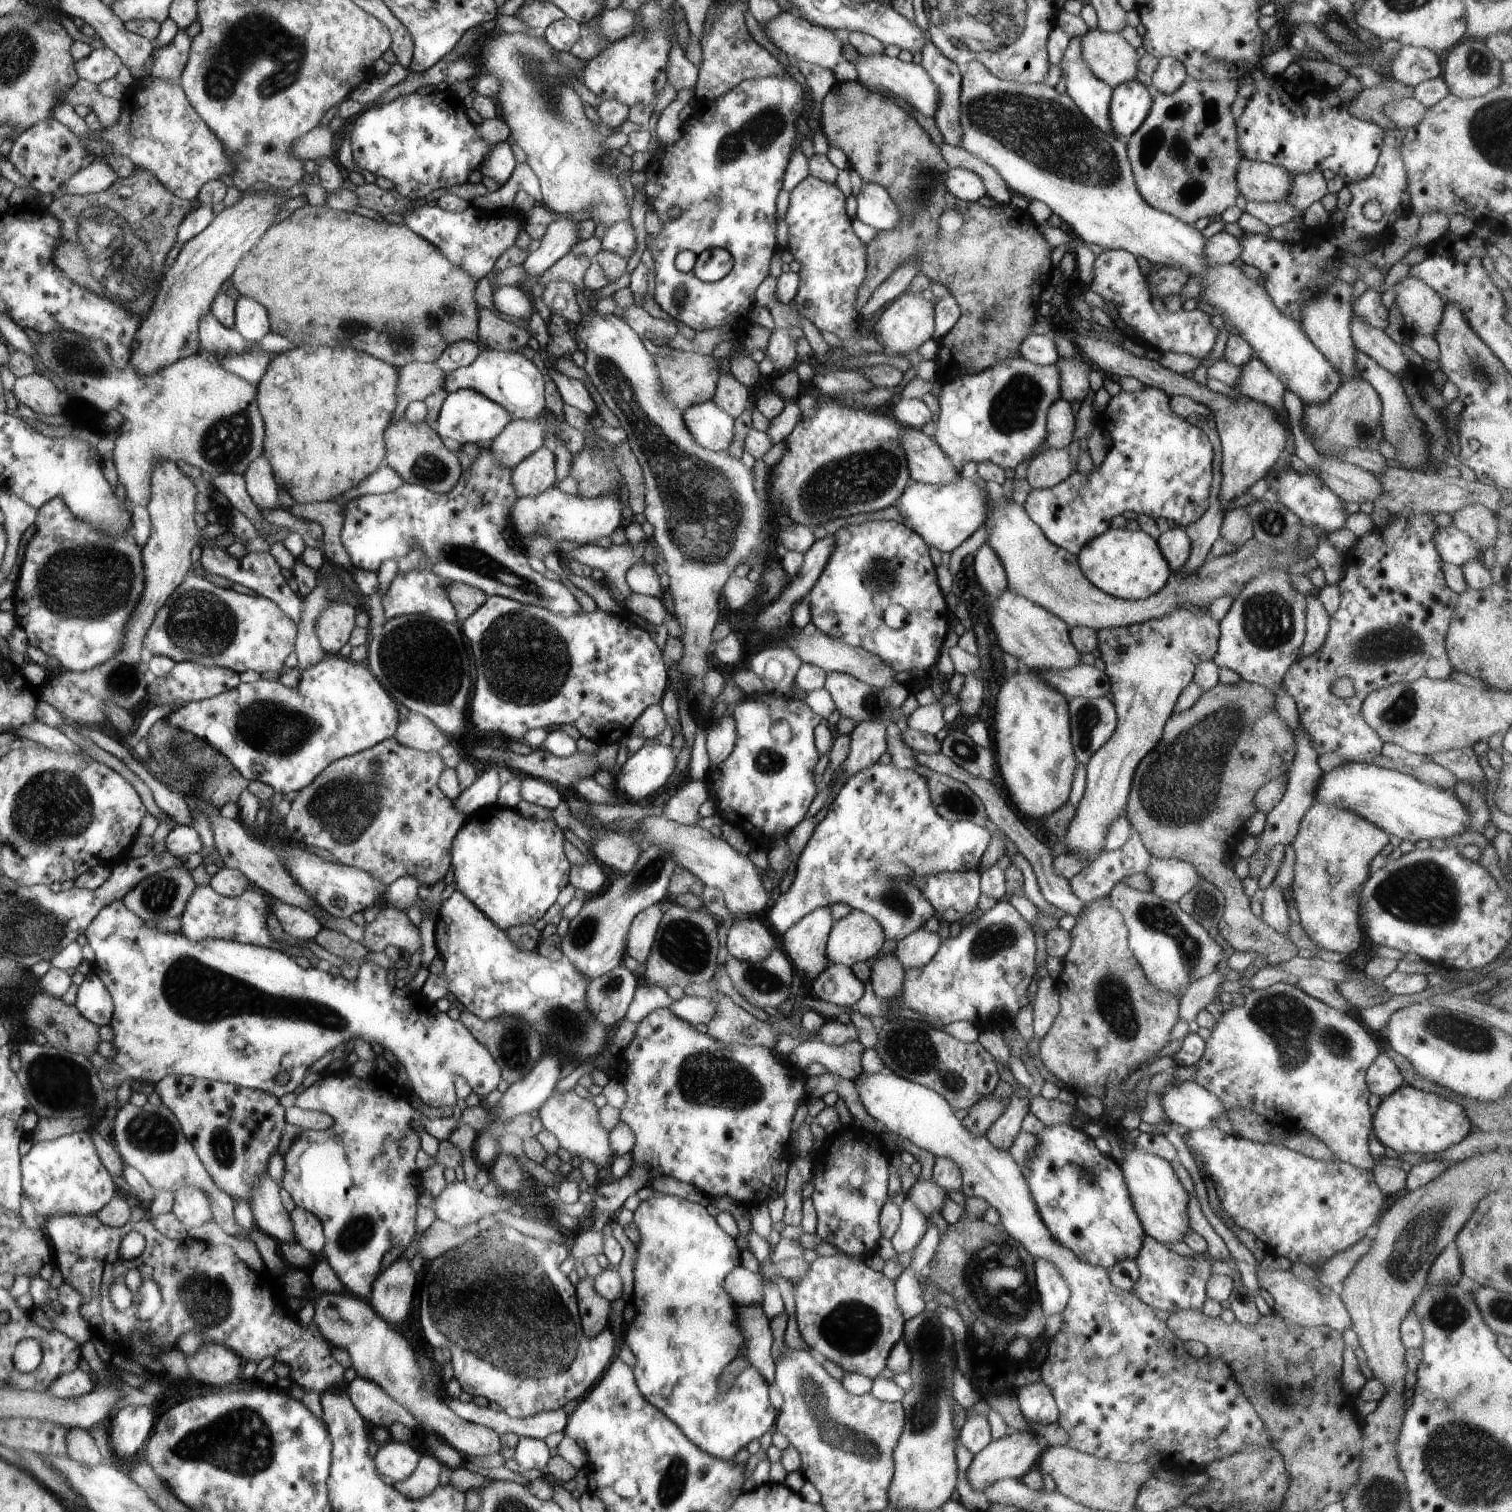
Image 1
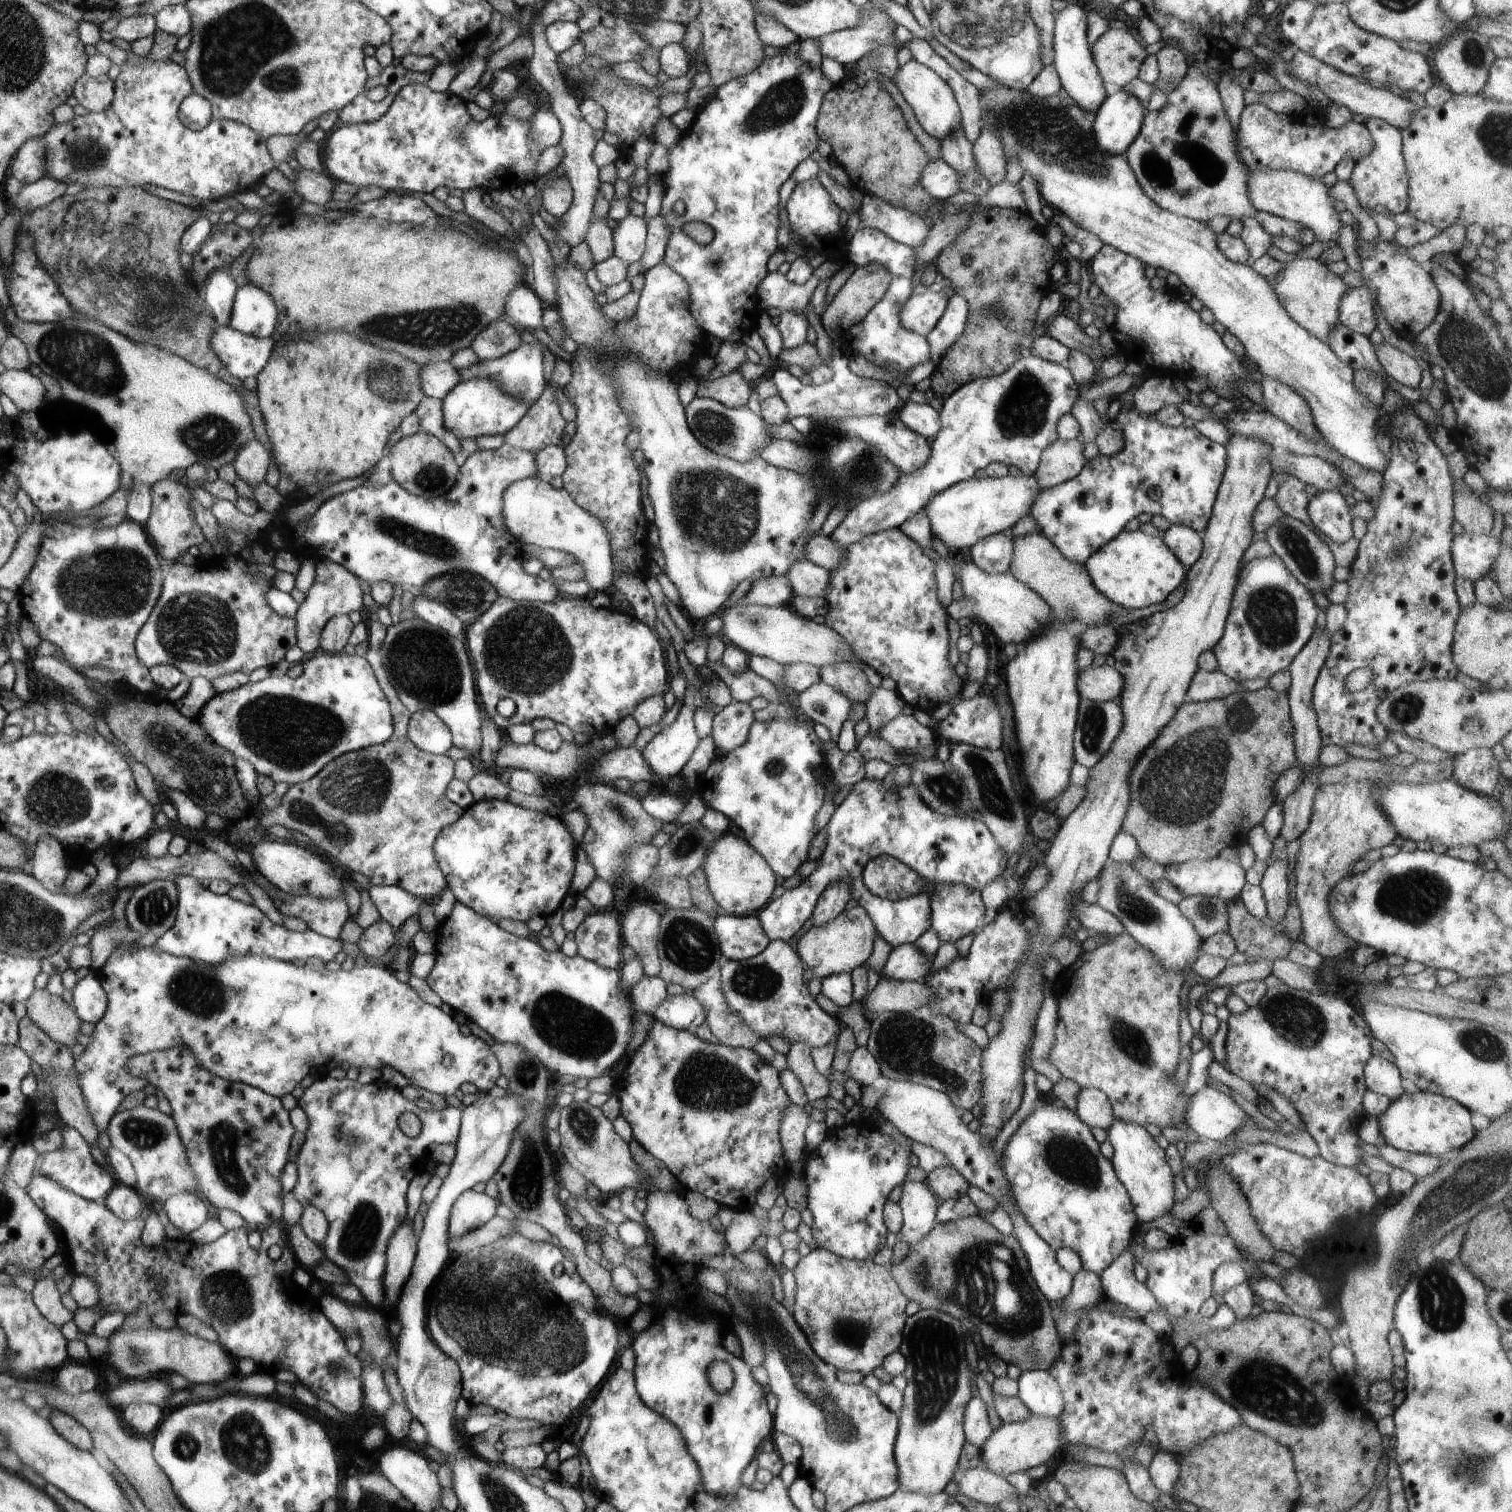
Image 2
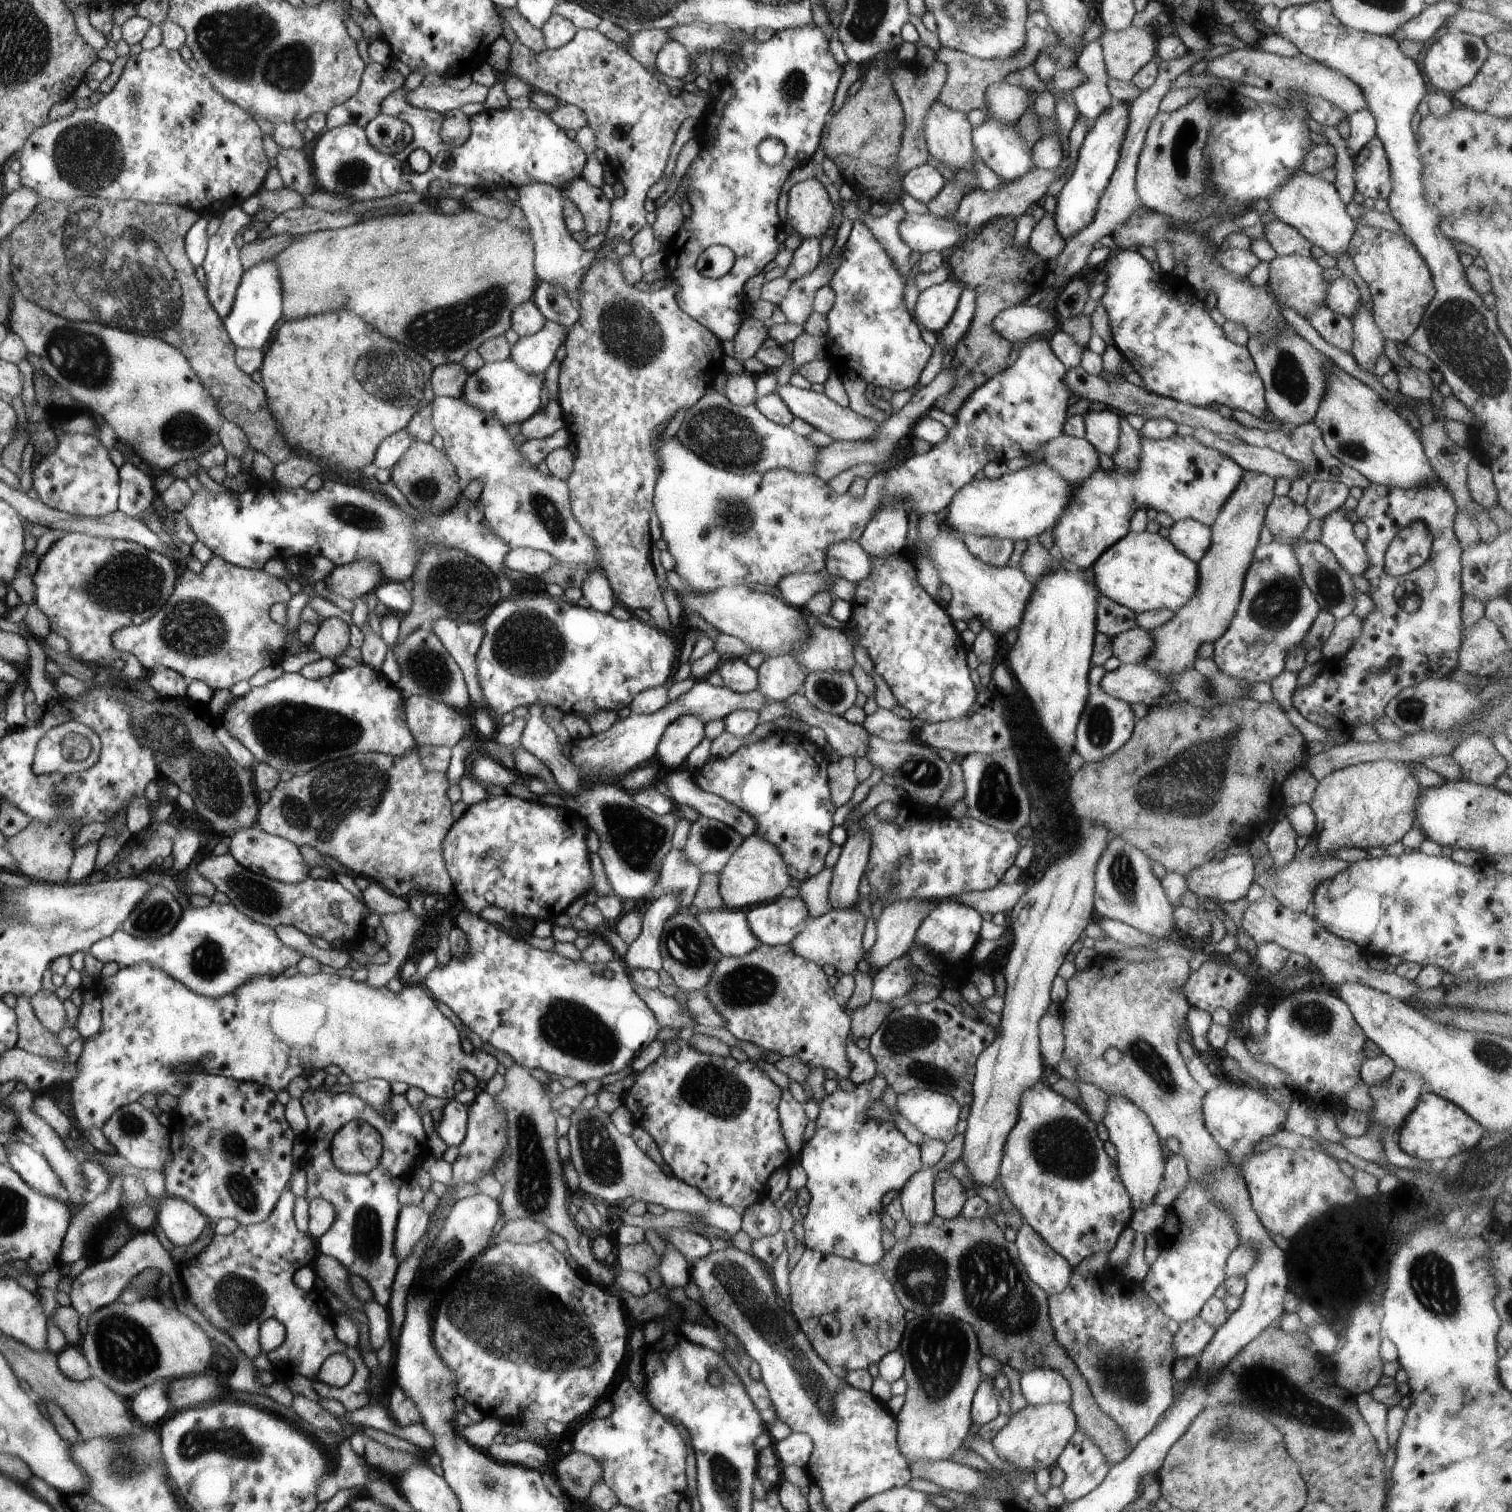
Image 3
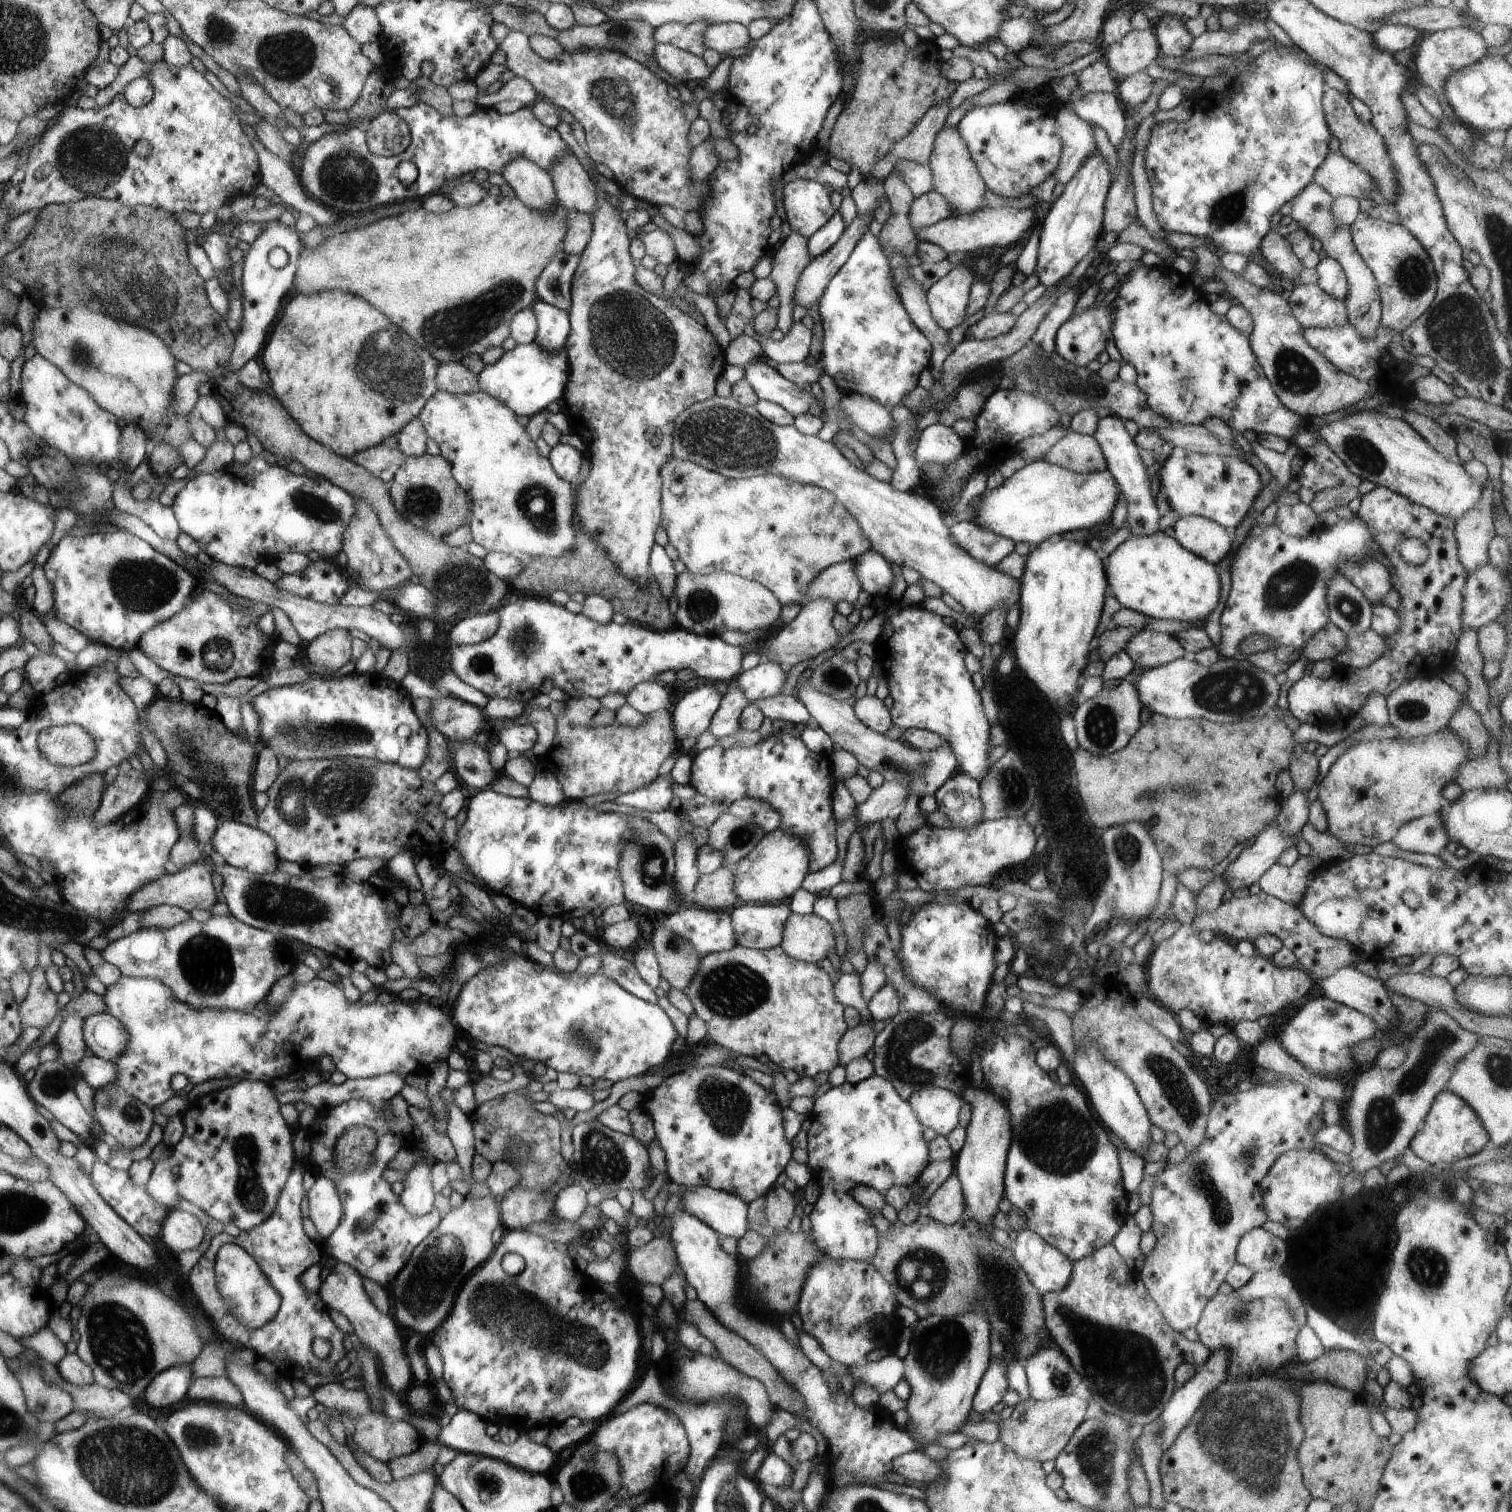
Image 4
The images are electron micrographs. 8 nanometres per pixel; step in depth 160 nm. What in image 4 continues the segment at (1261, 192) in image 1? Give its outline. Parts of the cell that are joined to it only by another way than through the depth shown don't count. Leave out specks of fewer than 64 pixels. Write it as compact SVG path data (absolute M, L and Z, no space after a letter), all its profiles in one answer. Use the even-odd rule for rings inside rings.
M1312 182L1294 198L1290 218L1294 222L1298 222L1303 230L1306 230L1312 236L1313 240L1320 240L1327 257L1340 264L1348 284L1345 306L1349 324L1352 324L1358 330L1358 334L1362 334L1364 338L1370 338L1370 336L1376 334L1374 330L1378 330L1378 326L1381 326L1382 300L1380 299L1380 288L1378 288L1378 282L1376 282L1374 274L1368 269L1368 266L1354 248L1348 226L1340 226L1336 222L1336 218L1332 214L1334 200L1333 196L1326 192L1324 188Z

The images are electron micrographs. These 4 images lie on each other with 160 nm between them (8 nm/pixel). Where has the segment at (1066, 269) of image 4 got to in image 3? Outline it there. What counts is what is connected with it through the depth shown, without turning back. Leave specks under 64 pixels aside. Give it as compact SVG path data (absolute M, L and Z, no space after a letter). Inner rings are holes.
M1115 102L1112 108L1104 110L1096 118L1094 126L1088 130L1086 138L1080 146L1075 169L1072 174L1068 175L1068 182L1064 184L1057 198L1056 210L1053 214L1056 230L1060 232L1060 236L1064 240L1078 234L1078 232L1082 232L1084 228L1088 228L1092 220L1095 219L1101 194L1108 186L1118 165L1122 142L1124 142L1126 128L1128 128L1128 120L1128 105Z

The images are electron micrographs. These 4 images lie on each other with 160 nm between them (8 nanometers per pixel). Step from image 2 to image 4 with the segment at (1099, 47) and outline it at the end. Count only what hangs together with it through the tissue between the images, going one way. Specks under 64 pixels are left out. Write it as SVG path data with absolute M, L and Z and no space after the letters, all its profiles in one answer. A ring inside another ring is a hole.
M1151 29L1135 30L1116 44L1103 47L1102 59L1114 75L1134 76L1144 71L1162 55Z

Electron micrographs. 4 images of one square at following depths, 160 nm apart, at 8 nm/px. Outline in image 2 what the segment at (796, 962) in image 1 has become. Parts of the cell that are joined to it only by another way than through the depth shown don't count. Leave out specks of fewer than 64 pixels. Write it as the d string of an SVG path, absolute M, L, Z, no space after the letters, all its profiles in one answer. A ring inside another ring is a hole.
M834 880L832 884L828 884L816 902L812 914L814 926L820 926L820 924L824 926L826 922L834 920L836 916L846 911L846 905L851 899L850 886L846 880Z

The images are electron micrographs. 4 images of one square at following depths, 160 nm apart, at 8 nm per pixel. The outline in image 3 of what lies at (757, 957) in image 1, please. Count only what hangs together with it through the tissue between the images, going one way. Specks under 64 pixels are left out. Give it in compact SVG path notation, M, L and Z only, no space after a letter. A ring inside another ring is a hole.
M722 907L717 910L695 911L695 915L706 930L712 946L721 956L744 956L761 944L748 926L744 909L731 910Z

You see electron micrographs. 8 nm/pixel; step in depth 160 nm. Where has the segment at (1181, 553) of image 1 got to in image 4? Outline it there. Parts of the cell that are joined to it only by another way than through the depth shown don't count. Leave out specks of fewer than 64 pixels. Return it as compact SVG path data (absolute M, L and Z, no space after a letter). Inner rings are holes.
M1184 516L1180 517L1178 522L1174 524L1174 539L1186 548L1189 552L1199 555L1211 564L1218 565L1228 554L1232 554L1232 544L1234 542L1234 534L1231 530L1220 526L1212 520L1200 516Z

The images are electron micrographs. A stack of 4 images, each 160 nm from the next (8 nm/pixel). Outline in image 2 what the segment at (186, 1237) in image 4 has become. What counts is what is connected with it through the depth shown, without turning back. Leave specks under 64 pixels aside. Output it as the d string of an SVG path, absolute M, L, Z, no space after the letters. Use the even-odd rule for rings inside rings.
M192 1192L174 1194L162 1206L170 1223L187 1235L205 1225L208 1218L208 1204Z

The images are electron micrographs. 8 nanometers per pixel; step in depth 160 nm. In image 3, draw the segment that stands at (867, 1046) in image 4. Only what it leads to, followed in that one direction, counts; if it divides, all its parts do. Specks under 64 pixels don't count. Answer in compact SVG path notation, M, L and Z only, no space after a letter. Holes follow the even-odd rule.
M872 1000L868 1006L854 1010L849 1015L851 1019L850 1037L854 1044L860 1038L870 1039L892 1010L895 1010L892 1002L878 1002L878 1000Z

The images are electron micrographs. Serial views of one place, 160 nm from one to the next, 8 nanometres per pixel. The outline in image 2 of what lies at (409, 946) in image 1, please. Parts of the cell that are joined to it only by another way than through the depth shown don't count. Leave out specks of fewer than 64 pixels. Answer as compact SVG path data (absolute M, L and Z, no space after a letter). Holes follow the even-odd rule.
M381 919L364 930L364 934L360 936L357 944L358 948L362 950L363 956L380 958L391 950L394 940L396 940L394 928Z

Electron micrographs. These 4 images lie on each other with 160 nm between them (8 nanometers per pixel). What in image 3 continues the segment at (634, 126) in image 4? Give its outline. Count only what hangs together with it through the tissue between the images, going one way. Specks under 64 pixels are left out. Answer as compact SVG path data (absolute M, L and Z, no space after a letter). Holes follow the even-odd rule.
M578 29L568 44L556 49L546 49L540 53L534 53L524 44L516 41L510 48L507 74L512 74L525 81L533 92L550 94L556 98L559 104L578 106L584 112L588 126L592 128L595 135L596 149L606 152L612 174L616 176L616 180L622 182L625 191L624 198L615 196L614 200L610 202L611 217L606 238L614 240L616 236L619 236L625 242L630 242L644 226L649 226L652 229L652 224L647 224L644 208L648 191L658 183L664 168L666 168L670 148L676 140L676 132L678 132L680 124L686 118L699 115L699 110L705 108L708 101L714 98L711 94L719 93L720 83L716 80L712 81L708 92L700 91L692 94L679 90L679 96L672 98L668 92L668 84L658 82L629 51L615 44L613 40L609 40L597 29Z

